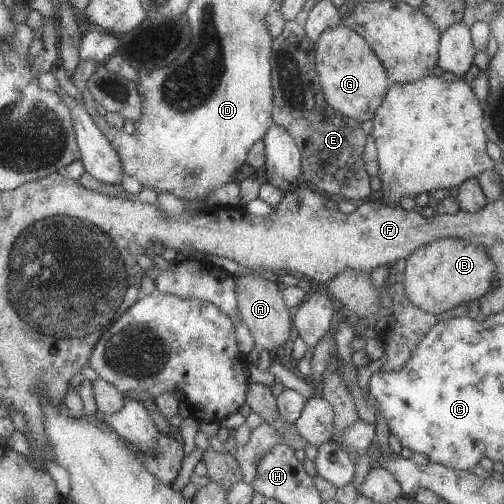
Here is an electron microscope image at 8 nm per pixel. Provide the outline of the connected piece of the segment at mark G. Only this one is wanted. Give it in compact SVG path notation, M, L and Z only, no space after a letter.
M341 24L323 30L317 37L314 44L314 65L326 103L358 123L372 120L375 109L381 104L392 83L365 39Z

